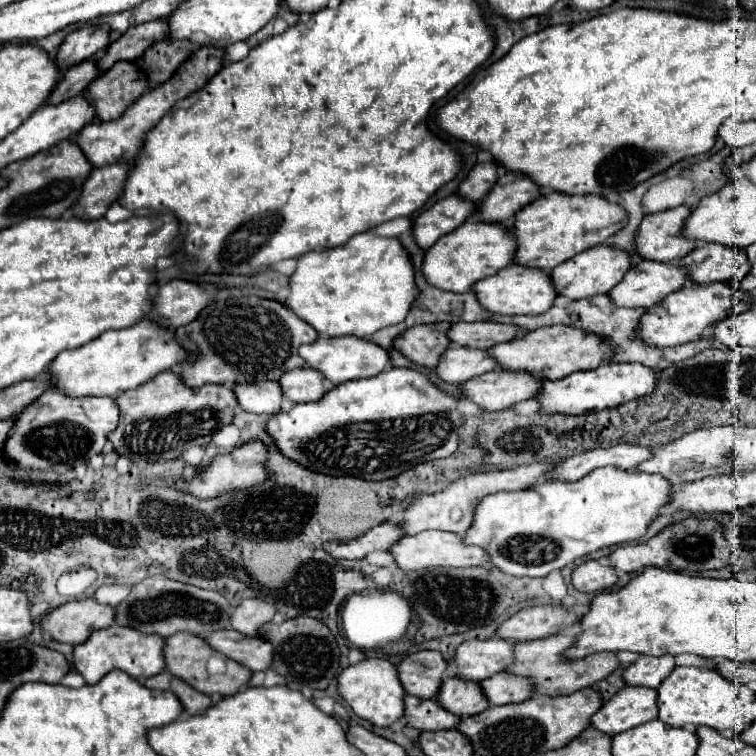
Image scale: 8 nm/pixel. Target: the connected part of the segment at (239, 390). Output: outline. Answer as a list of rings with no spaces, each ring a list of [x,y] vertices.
[[[253,381],[233,385],[239,407],[247,413],[275,413],[281,407],[283,395],[277,381]]]

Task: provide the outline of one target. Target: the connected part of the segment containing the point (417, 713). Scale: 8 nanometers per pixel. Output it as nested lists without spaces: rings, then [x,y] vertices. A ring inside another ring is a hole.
[[[407,695],[405,721],[409,727],[421,731],[439,731],[439,729],[455,729],[461,723],[461,717],[443,709],[437,699],[419,699]]]

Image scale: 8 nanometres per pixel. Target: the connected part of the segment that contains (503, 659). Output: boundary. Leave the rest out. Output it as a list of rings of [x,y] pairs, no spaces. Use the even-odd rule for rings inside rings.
[[[471,639],[457,647],[453,663],[461,679],[483,681],[495,673],[507,671],[515,659],[515,641],[509,639]]]

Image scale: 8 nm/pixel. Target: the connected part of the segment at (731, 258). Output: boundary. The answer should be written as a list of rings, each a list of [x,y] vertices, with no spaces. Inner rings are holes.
[[[699,245],[679,261],[693,283],[727,283],[741,281],[747,275],[745,251],[733,247]]]

